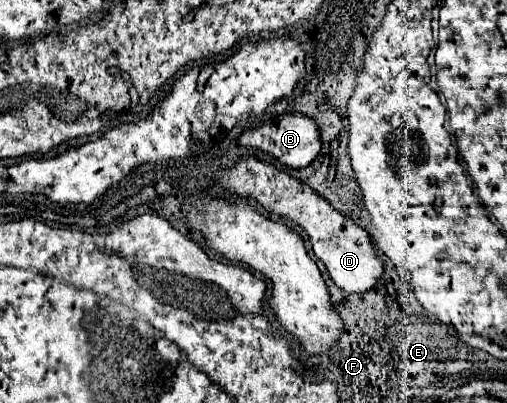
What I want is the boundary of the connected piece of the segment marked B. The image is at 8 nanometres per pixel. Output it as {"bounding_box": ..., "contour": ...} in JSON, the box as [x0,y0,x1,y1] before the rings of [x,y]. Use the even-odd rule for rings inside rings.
{"bounding_box":[238,113,320,169],"contour":[[[294,113],[294,115],[284,115],[274,123],[266,123],[262,127],[244,131],[238,139],[238,145],[248,147],[252,151],[254,149],[264,151],[264,153],[272,155],[274,159],[278,159],[282,165],[290,167],[290,169],[304,169],[312,163],[312,159],[320,151],[320,135],[318,135],[318,127],[312,119],[308,119],[300,113]]]}

